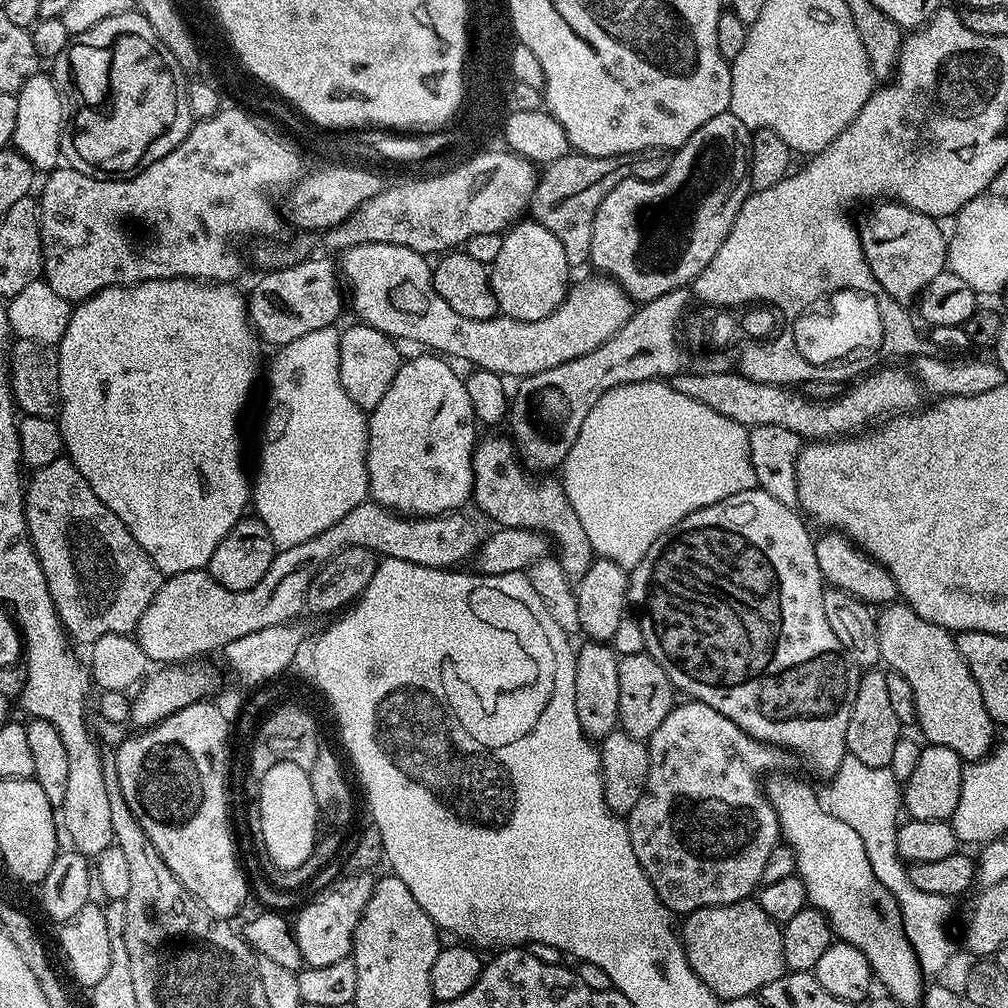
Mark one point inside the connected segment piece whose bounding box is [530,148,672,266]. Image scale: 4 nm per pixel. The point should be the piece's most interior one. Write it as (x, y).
(568, 192)

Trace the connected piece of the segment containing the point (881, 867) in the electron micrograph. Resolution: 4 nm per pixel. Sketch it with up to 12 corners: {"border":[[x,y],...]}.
{"border":[[845,755],[828,811],[862,838],[925,974],[952,960],[953,901],[910,882],[902,786]]}

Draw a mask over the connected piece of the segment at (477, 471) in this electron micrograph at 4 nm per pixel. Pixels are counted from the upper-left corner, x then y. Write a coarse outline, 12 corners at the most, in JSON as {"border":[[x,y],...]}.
{"border":[[507,435],[472,454],[472,495],[502,528],[543,532],[572,582],[594,553],[561,481]]}

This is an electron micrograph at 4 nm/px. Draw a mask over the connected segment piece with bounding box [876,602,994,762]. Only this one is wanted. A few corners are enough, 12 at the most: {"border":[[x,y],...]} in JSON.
{"border":[[903,602],[877,615],[881,661],[914,690],[928,744],[965,762],[994,725],[955,635]]}

